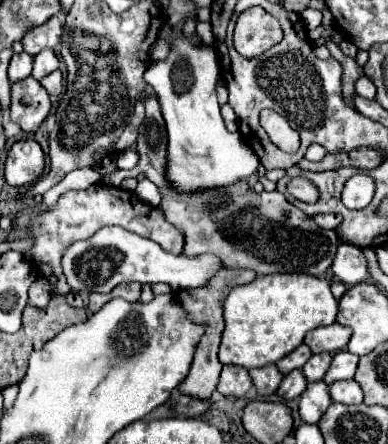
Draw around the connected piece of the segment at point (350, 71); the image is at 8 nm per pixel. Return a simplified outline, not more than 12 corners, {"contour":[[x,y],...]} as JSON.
{"contour":[[334,41],[326,47],[342,65],[344,101],[354,93],[354,83],[362,75],[356,59],[346,57]]}

